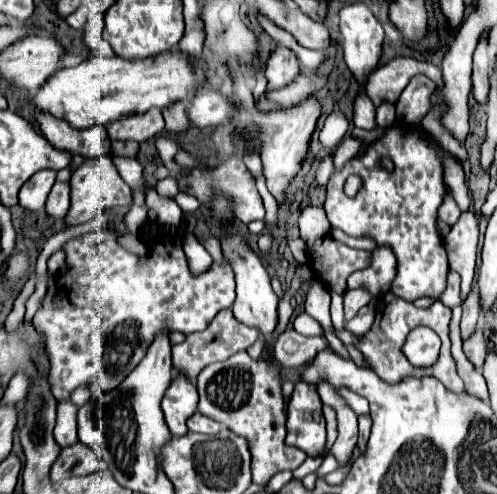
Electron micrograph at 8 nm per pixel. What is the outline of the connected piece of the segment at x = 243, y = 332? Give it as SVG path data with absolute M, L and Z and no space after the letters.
M222 310L220 314L216 314L214 322L210 322L210 326L206 330L188 334L182 344L176 344L172 348L172 370L174 370L174 374L186 376L188 380L196 380L196 376L206 366L210 366L212 362L228 360L232 354L236 354L240 350L246 350L248 346L252 346L258 340L258 336L260 336L260 330L258 328L244 326L242 322L238 322L232 316L232 310Z

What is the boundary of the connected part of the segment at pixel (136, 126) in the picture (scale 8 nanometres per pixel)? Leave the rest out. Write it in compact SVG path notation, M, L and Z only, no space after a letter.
M152 110L148 114L136 114L126 120L118 120L106 127L110 140L136 140L146 142L152 140L156 134L164 132L164 118L160 110Z

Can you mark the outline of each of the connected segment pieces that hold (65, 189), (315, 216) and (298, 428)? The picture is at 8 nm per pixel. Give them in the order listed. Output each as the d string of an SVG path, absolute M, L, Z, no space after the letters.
M56 180L46 200L46 212L54 218L64 218L68 208L70 208L70 184Z
M302 206L298 212L298 228L300 238L308 248L314 246L314 242L330 232L330 222L326 218L326 212L322 206Z
M296 382L288 402L288 436L286 442L304 450L308 456L324 454L326 426L322 416L322 402L314 384Z

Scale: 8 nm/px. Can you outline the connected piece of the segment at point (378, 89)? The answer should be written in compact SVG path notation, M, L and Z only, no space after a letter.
M398 56L374 72L374 80L368 82L366 92L368 92L368 96L372 96L372 102L376 106L380 102L396 104L404 86L412 80L412 76L416 76L420 72L426 74L428 78L432 78L436 84L442 82L440 68L434 66L432 62L416 60L410 56Z

